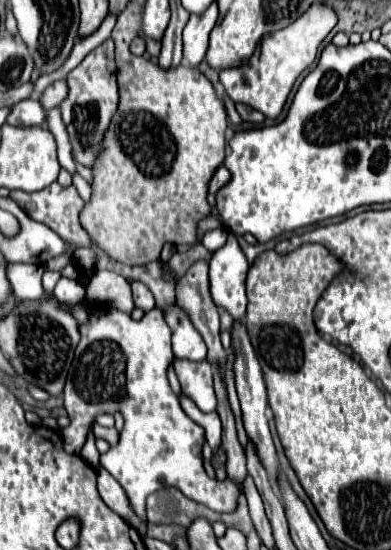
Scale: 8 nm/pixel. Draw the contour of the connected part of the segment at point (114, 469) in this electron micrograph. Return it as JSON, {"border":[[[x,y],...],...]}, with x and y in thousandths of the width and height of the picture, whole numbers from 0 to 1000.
{"border":[[[215,540],[210,555],[225,569],[225,584],[199,587],[205,624],[194,631],[194,645],[164,704],[164,744],[179,758],[179,773],[199,773],[205,758],[251,758],[256,751],[292,755],[297,747],[312,751],[317,784],[307,787],[307,802],[297,805],[297,813],[281,813],[281,820],[256,831],[256,845],[317,885],[338,924],[371,951],[373,905],[414,885],[450,885],[501,915],[532,918],[558,933],[588,933],[604,922],[614,889],[588,871],[547,875],[527,864],[517,845],[522,780],[465,747],[455,718],[430,700],[425,667],[435,664],[435,656],[445,656],[445,645],[435,631],[435,598],[419,584],[414,565],[394,558],[358,584],[343,584],[332,569],[307,565],[251,544]]]}

